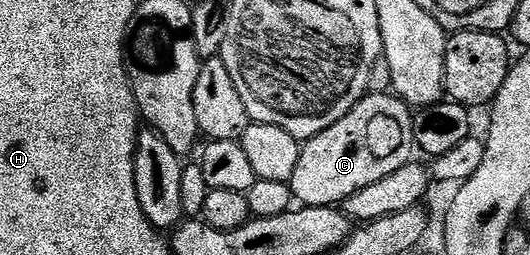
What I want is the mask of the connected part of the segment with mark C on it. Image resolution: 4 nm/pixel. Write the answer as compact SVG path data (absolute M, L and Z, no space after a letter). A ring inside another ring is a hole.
M366 95L343 119L302 144L295 175L287 184L302 206L337 207L355 191L363 191L363 187L371 187L391 171L410 164L412 153L415 146L410 106L396 95Z

